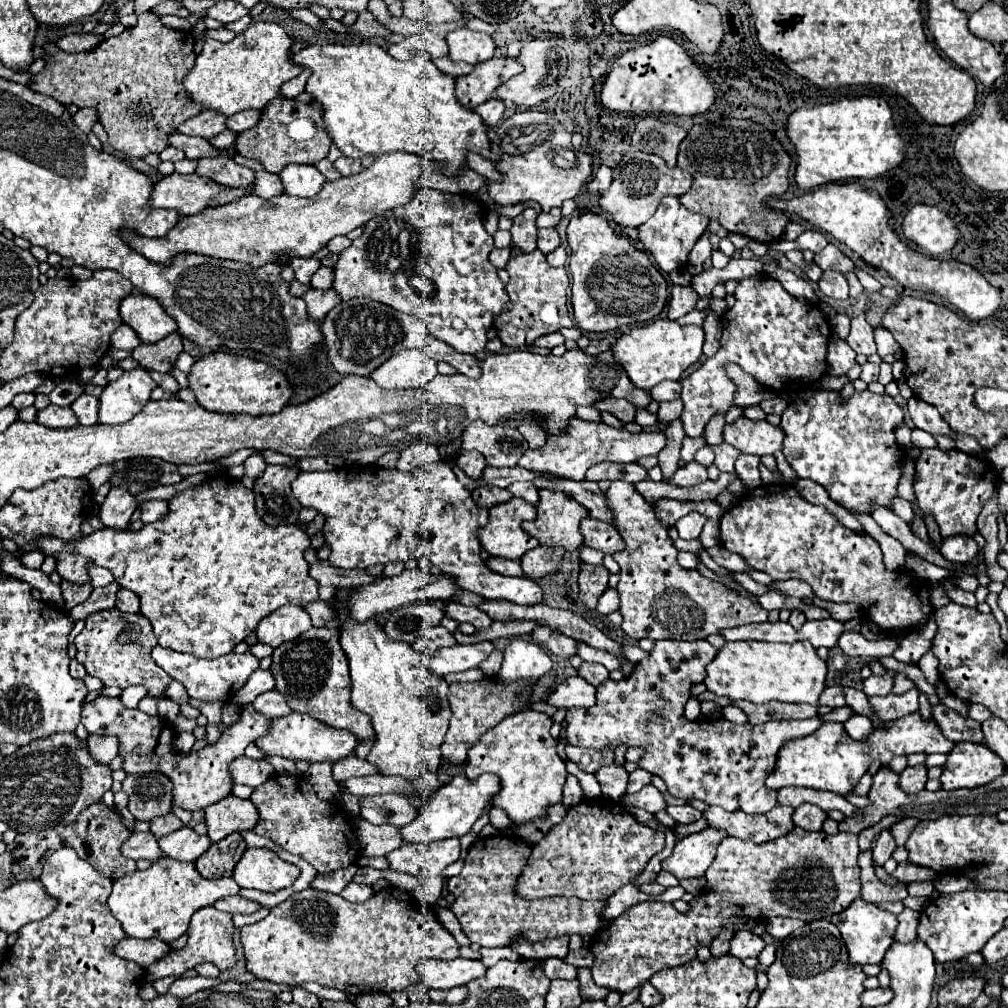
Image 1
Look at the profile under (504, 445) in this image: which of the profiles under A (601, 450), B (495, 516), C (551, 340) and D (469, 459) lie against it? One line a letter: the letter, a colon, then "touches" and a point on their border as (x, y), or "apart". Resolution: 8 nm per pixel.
A: touches (521, 456)
B: apart
C: apart
D: touches (478, 452)

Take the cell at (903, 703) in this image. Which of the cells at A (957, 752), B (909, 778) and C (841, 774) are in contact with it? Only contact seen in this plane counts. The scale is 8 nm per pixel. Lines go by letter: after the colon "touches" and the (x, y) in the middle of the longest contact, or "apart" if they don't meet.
A: apart
B: apart
C: touches (900, 717)

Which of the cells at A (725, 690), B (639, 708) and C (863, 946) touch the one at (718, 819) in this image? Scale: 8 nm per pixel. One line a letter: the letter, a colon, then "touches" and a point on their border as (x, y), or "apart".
A: apart
B: touches (742, 810)
C: apart

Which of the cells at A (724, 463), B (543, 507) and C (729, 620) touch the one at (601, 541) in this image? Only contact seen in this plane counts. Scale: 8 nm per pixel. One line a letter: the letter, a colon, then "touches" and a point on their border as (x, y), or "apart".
A: apart
B: touches (580, 530)
C: touches (620, 536)

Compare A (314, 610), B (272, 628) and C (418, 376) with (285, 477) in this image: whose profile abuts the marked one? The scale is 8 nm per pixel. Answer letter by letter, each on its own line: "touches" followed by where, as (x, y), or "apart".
A: apart
B: apart
C: apart

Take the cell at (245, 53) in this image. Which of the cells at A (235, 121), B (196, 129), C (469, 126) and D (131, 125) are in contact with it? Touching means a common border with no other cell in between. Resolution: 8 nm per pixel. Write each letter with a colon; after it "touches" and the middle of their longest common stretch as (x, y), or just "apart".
A: touches (243, 110)
B: touches (215, 111)
C: touches (293, 62)
D: touches (184, 87)

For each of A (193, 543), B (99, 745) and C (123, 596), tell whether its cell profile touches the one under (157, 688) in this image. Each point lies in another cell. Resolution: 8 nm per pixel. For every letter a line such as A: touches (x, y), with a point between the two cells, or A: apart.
A: touches (151, 626)
B: apart
C: touches (126, 612)

